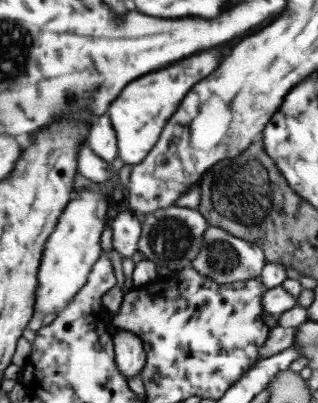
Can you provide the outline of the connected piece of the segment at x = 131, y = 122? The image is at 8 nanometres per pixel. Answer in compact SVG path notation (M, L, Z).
M223 46L203 50L199 54L185 58L185 60L179 60L177 64L171 64L171 68L151 72L146 77L135 80L124 88L123 94L120 94L111 103L107 112L117 131L119 157L124 164L135 166L146 159L146 156L160 141L161 133L167 126L169 119L180 110L181 103L184 102L188 92L197 83L201 83L201 80L217 71L224 60L223 50L226 50Z

